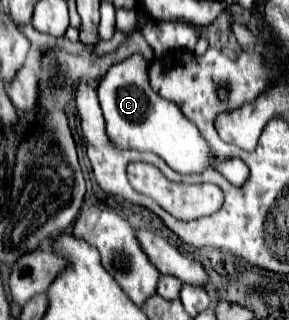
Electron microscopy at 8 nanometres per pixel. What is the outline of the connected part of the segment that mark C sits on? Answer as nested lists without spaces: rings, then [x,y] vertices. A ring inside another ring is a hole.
[[[134,55],[112,65],[98,85],[98,97],[106,119],[106,131],[116,145],[124,149],[150,149],[152,145],[152,152],[181,174],[202,173],[212,167],[234,185],[242,185],[248,179],[248,167],[242,159],[232,157],[226,161],[216,161],[210,145],[200,135],[198,127],[184,119],[186,115],[180,111],[180,107],[152,91],[148,83],[148,61],[144,57]]]

